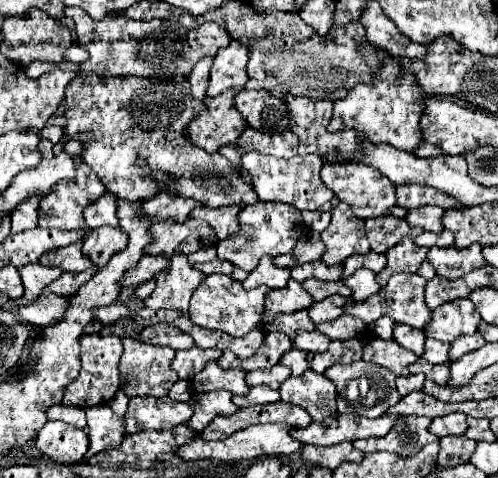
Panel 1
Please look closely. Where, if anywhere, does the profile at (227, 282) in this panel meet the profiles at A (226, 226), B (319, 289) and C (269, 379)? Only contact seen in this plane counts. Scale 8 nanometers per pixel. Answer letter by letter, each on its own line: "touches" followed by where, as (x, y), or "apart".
A: apart
B: apart
C: apart

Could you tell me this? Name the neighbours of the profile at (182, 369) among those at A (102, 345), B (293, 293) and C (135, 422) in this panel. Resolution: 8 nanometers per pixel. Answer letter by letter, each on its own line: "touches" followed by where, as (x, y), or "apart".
A: apart
B: apart
C: apart

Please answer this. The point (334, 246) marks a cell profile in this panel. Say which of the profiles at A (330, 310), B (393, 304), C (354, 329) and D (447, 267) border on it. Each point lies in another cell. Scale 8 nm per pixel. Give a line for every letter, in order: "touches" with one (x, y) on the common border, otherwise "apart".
A: apart
B: apart
C: apart
D: apart

